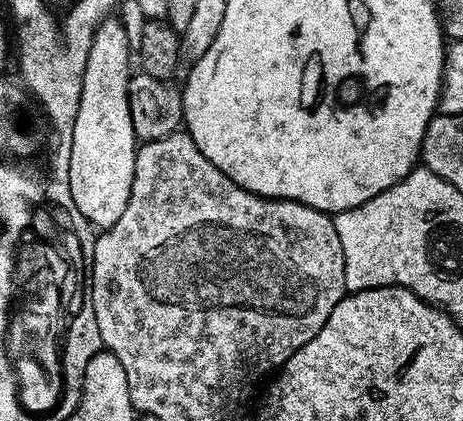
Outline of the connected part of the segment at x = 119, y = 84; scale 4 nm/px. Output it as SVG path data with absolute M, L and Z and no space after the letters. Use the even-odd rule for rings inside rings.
M117 18L102 20L93 32L81 79L69 167L71 198L75 198L75 206L79 206L82 218L97 230L119 222L123 210L127 210L127 198L131 198L131 182L135 178L139 139L132 125L129 105L129 55L131 49L121 21Z

